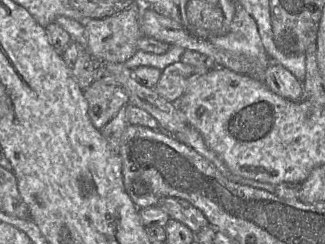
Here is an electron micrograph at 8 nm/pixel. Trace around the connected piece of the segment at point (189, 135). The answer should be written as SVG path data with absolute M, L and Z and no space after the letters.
M186 126L180 132L176 132L174 134L174 137L178 141L193 148L197 153L199 153L208 161L213 163L222 172L222 174L225 175L232 182L235 182L241 185L251 186L258 189L263 189L275 195L275 192L274 192L275 186L269 183L264 183L264 182L256 181L253 179L247 179L247 178L232 174L228 170L225 163L220 159L220 157L214 151L208 148L201 134L195 128L191 126Z

